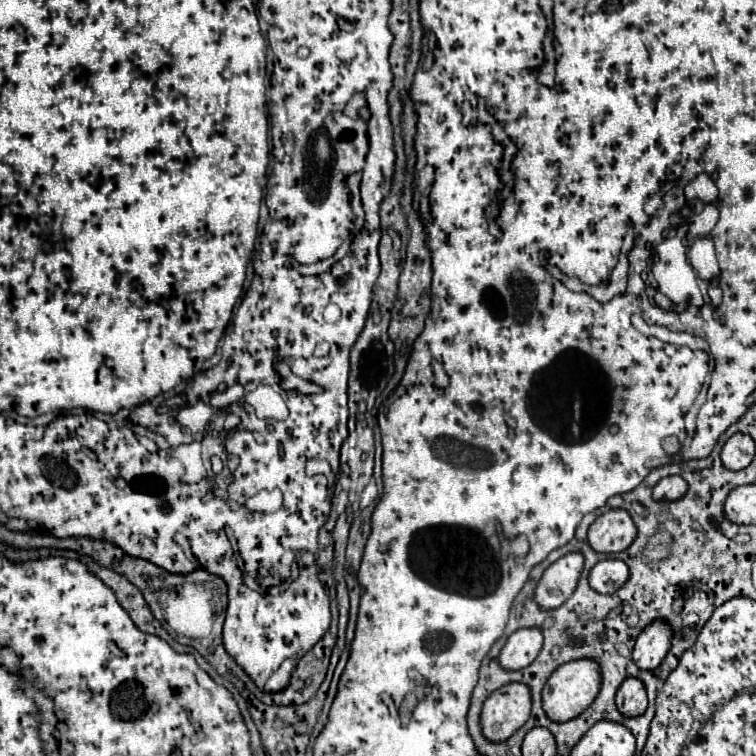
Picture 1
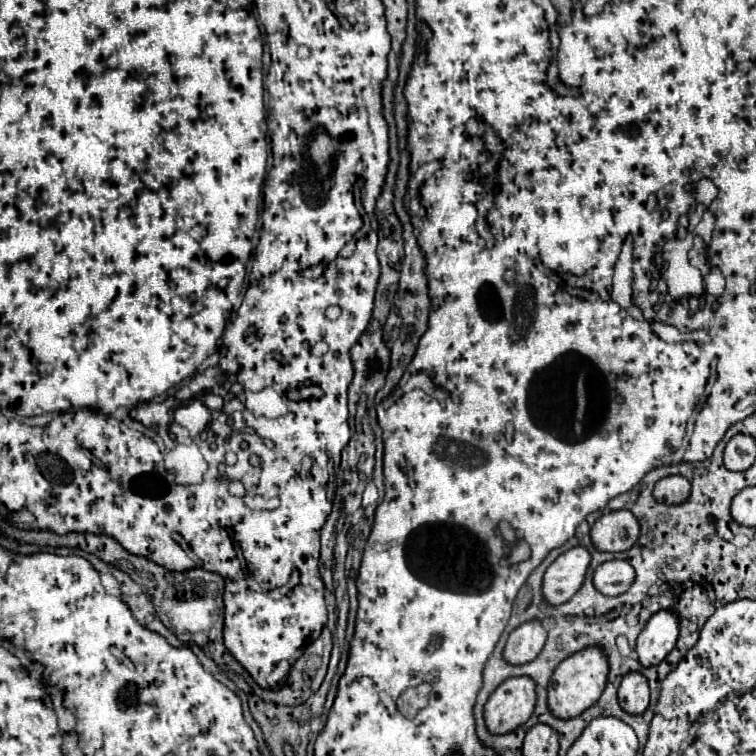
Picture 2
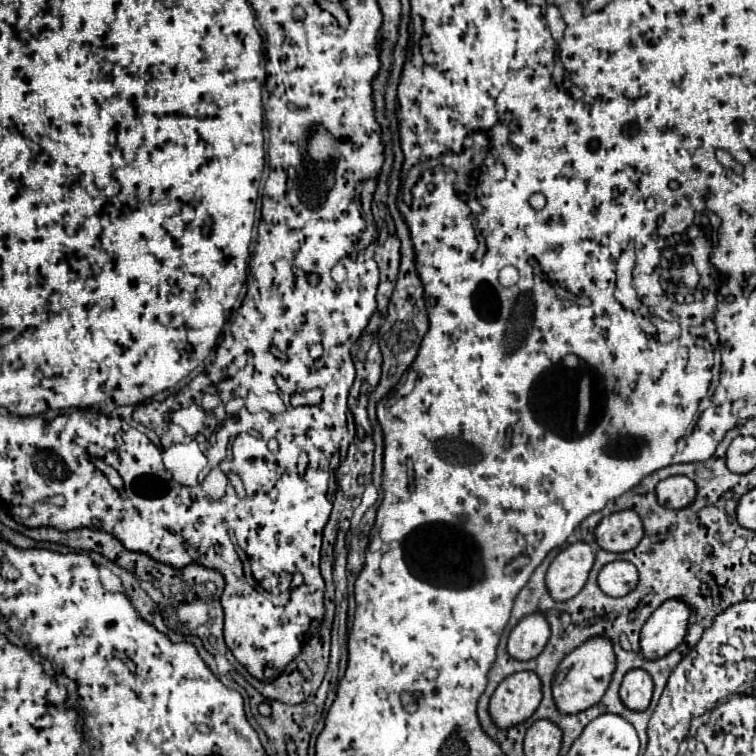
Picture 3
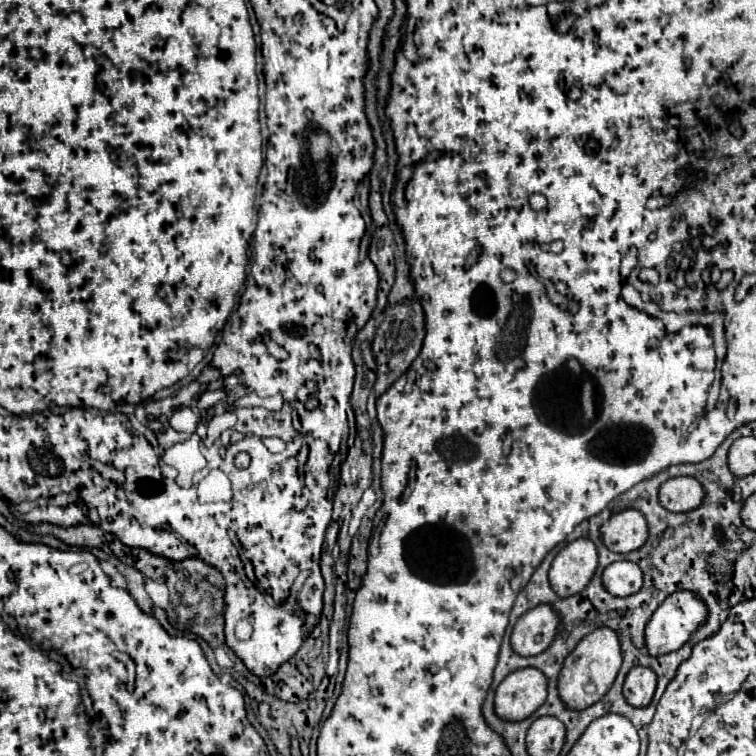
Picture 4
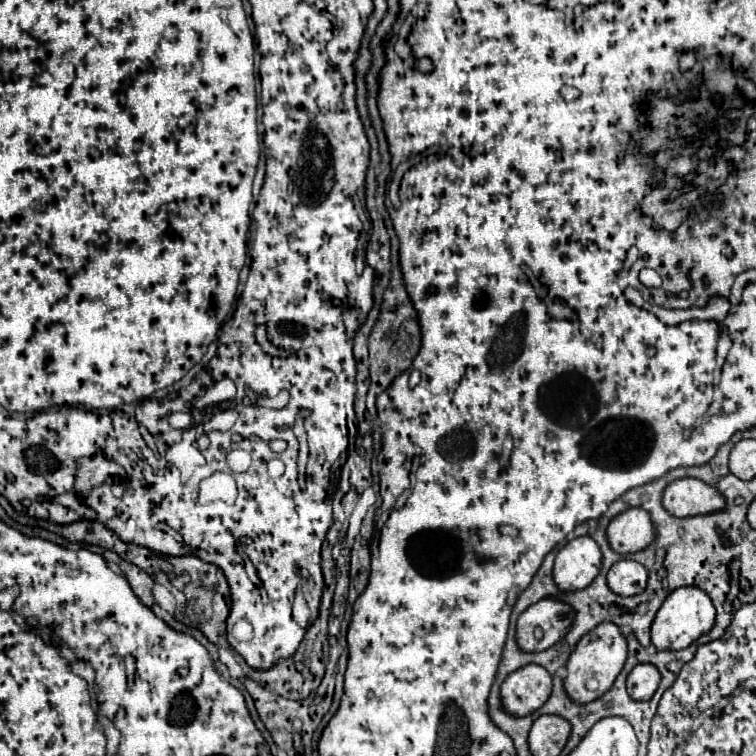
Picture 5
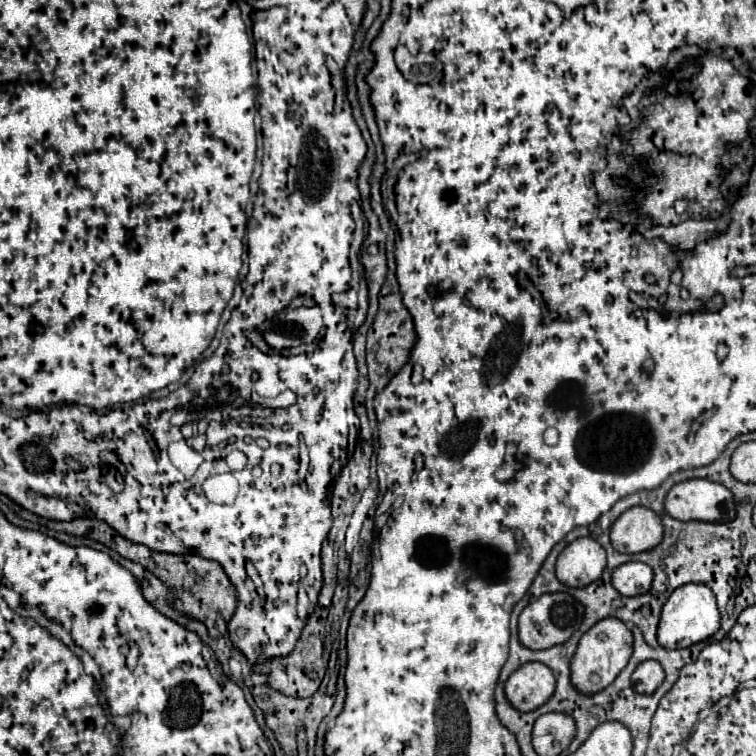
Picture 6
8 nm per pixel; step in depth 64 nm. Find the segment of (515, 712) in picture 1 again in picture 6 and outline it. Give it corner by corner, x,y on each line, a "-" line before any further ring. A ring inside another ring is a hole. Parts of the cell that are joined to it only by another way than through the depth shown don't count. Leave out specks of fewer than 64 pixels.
528,662
510,674
504,686
508,702
520,712
532,712
540,708
552,696
556,678
546,664

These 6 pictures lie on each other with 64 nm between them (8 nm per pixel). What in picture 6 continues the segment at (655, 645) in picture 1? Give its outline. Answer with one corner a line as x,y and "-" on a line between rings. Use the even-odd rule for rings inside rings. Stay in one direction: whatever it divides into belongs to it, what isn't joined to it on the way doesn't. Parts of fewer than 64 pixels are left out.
684,584
676,588
666,600
660,614
656,638
658,638
658,644
668,650
688,648
712,636
718,628
720,628
720,612
716,608
716,598
712,596
712,590
704,584

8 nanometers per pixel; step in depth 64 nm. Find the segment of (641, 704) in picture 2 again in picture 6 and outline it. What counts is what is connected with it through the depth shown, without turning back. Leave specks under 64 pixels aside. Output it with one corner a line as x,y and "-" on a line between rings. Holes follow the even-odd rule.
646,660
646,662
638,664
638,668
634,670
630,680
632,680
634,692
638,692
638,694
652,694
662,684
664,670
654,660

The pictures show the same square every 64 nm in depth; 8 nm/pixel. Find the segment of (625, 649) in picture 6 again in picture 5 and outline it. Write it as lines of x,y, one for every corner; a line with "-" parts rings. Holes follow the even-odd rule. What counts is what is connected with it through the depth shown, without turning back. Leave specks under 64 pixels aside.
612,622
598,624
592,632
584,634
580,638
580,642
576,644
574,652
570,654
570,658
566,662
566,678
564,678
566,696
576,704
588,704
588,702
600,698
614,684
626,658
628,658
626,638
620,634
616,624
612,624

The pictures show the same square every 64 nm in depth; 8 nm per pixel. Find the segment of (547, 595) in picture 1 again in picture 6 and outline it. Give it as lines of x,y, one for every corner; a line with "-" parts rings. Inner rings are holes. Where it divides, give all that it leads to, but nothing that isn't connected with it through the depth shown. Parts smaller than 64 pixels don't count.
576,538
556,560
556,578
570,588
584,588
606,568
606,552
592,538

